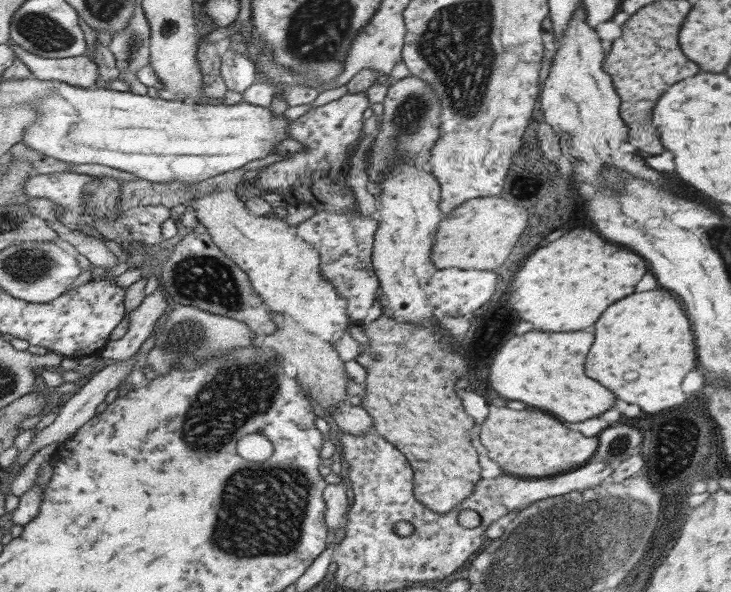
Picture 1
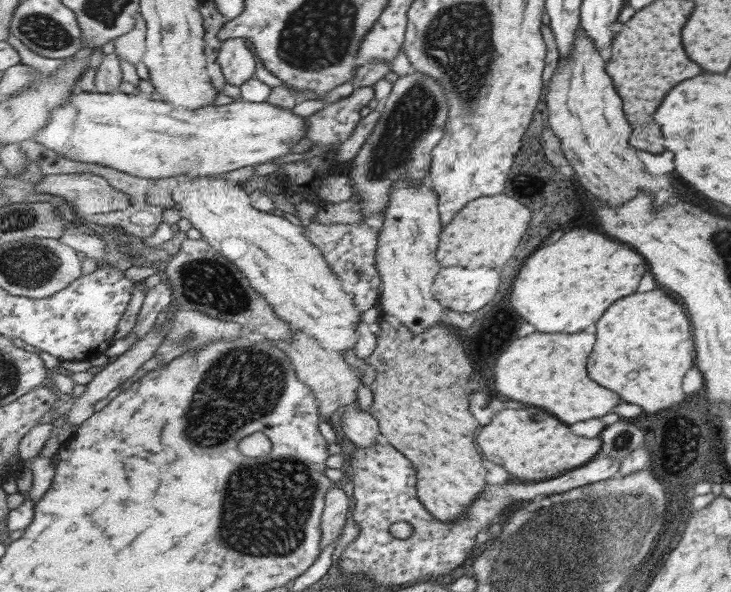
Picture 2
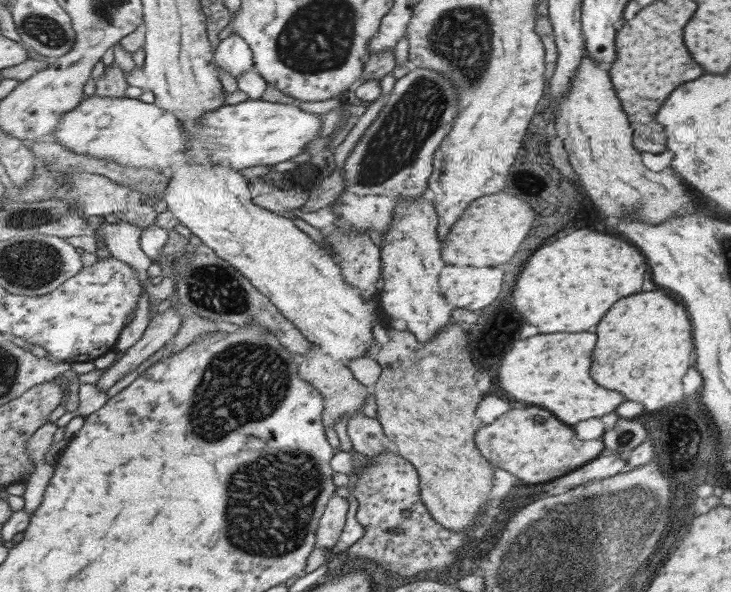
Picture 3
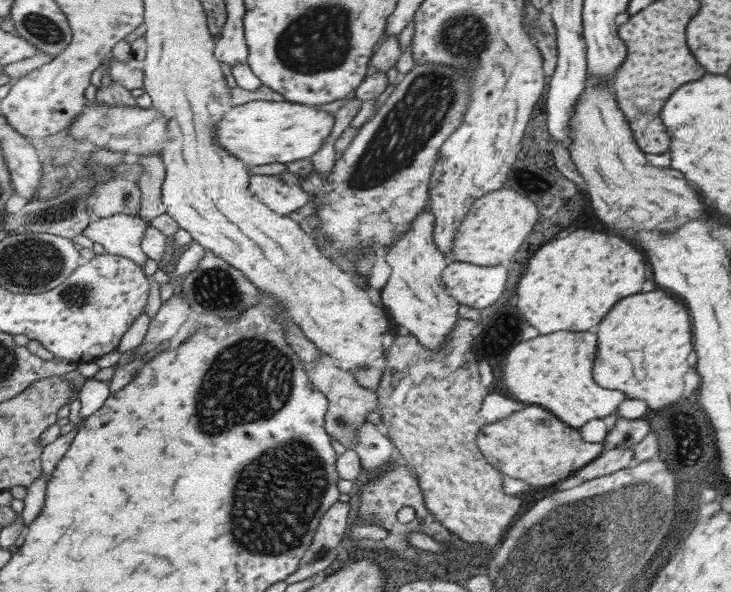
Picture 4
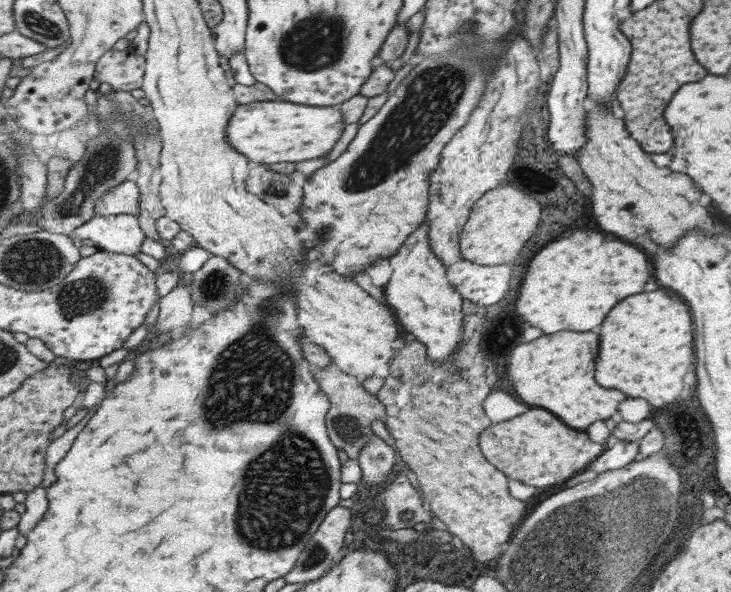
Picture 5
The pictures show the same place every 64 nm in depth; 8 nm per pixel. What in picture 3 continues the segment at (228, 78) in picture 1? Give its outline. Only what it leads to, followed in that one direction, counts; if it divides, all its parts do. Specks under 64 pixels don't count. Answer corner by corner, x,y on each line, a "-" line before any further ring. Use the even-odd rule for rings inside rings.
237,34
229,36
217,46
215,62
225,72
229,72
235,80
239,80
249,70
255,72
255,64
257,64
255,52
251,50
251,46
247,44
247,40
243,40
243,36
237,36

